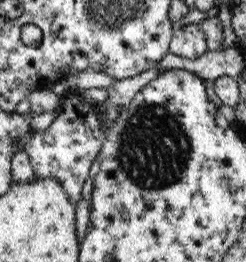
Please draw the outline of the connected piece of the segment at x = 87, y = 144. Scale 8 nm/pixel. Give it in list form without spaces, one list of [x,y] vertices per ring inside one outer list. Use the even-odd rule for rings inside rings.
[[[69,88],[64,100],[54,110],[55,118],[46,131],[33,133],[23,142],[23,150],[29,155],[35,175],[39,180],[57,180],[73,205],[82,198],[81,189],[88,179],[91,164],[99,160],[103,143],[106,142],[107,128],[102,122],[99,108],[85,103],[77,88]]]

